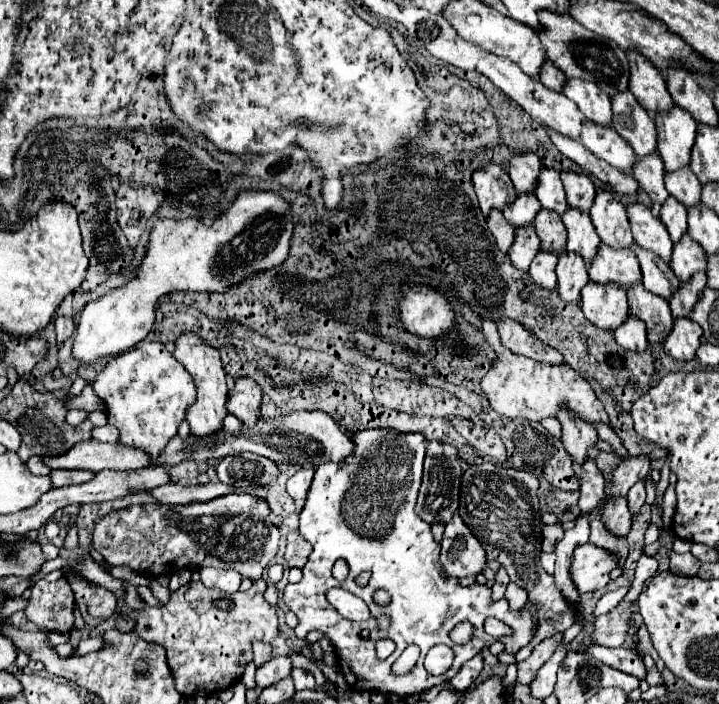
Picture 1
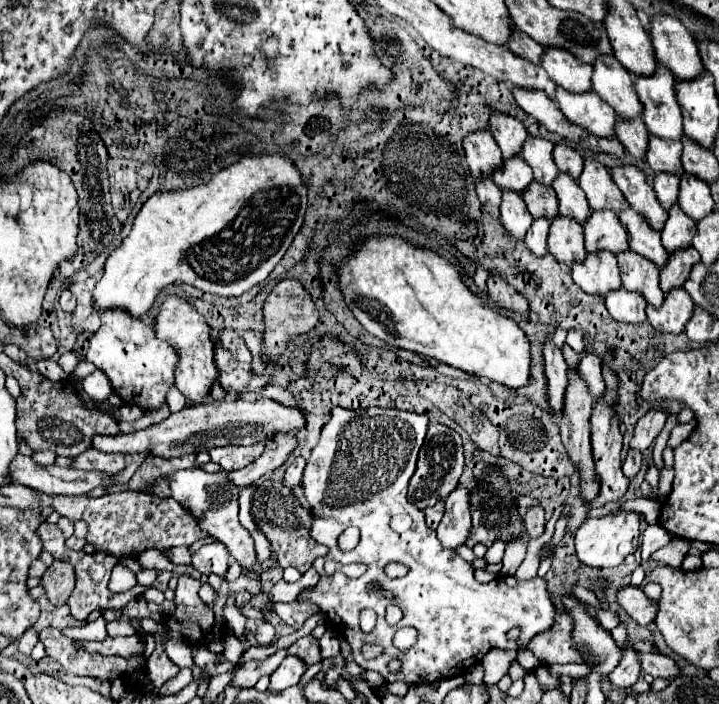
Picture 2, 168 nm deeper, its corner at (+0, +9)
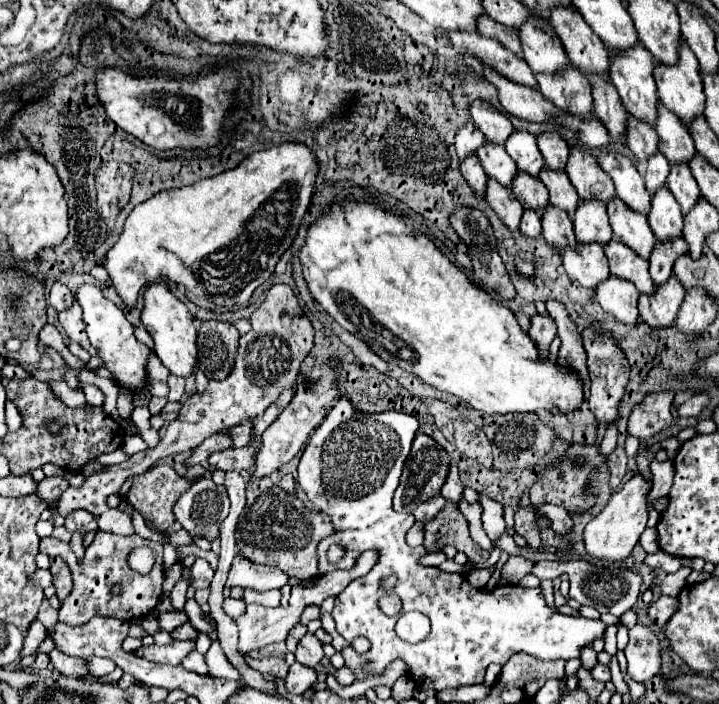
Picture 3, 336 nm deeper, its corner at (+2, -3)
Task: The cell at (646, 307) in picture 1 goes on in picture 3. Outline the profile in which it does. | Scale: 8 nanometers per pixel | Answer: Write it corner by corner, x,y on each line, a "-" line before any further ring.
612,240
604,246
604,252
608,256
612,276
632,282
642,294
652,296
656,292
656,286
652,284
652,278
648,272
648,262
640,260
640,256
634,256
634,252
626,248
626,244

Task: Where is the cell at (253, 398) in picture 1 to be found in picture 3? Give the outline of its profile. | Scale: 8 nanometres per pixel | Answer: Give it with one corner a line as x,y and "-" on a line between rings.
208,320
198,330
198,368
210,380
226,380
234,368
238,330
228,322

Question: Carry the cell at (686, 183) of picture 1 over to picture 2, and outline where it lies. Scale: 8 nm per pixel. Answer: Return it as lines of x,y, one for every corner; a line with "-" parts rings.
650,136
650,152
646,152
646,162
650,168
660,174
682,174
682,164
680,164
680,154
682,154
682,144
678,140
658,140
658,136

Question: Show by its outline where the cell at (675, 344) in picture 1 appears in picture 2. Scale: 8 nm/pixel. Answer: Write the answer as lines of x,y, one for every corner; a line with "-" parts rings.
674,288
674,292
668,292
662,308
654,308
648,304
646,314
650,324
658,332
670,332
670,334
680,334
684,332
686,322
692,316
694,302
690,300
690,294
684,288

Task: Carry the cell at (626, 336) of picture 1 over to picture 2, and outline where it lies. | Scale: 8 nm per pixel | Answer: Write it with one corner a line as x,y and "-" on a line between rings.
618,288
610,292
606,298
608,312
620,320
620,322
644,322
646,320
646,300
644,296
638,296
638,292
626,292
624,288

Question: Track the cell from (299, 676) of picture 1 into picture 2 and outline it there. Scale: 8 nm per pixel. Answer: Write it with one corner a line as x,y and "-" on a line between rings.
310,634
310,636
304,636
300,640
296,640
290,648
288,648
288,654
294,654
294,656
300,656
308,666
316,664
322,660
320,656
320,646
318,646
318,640

